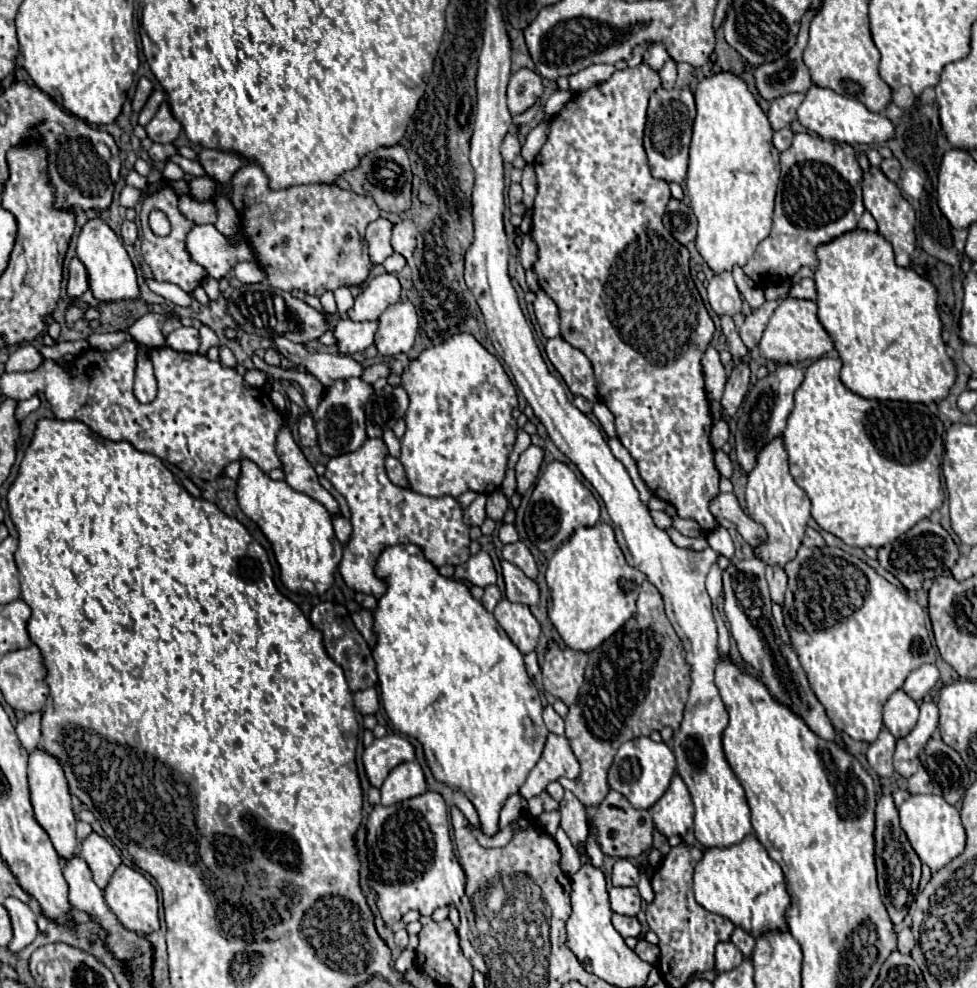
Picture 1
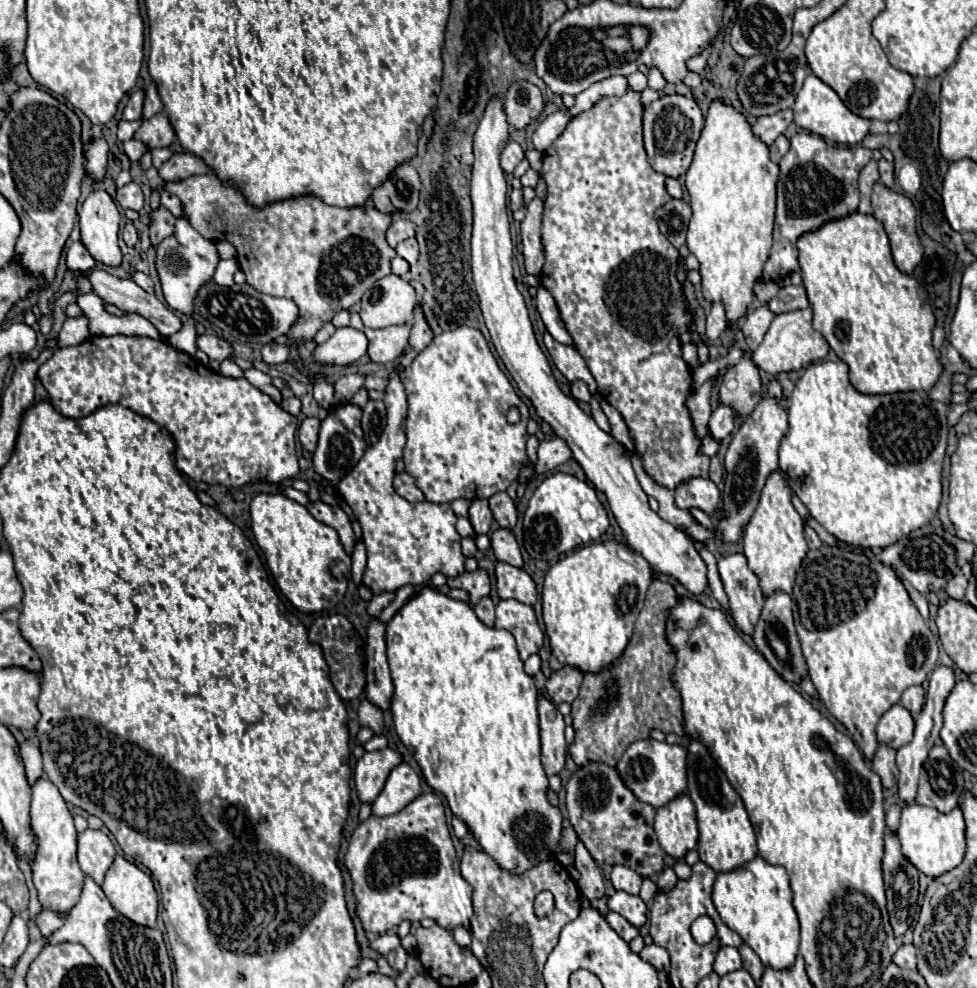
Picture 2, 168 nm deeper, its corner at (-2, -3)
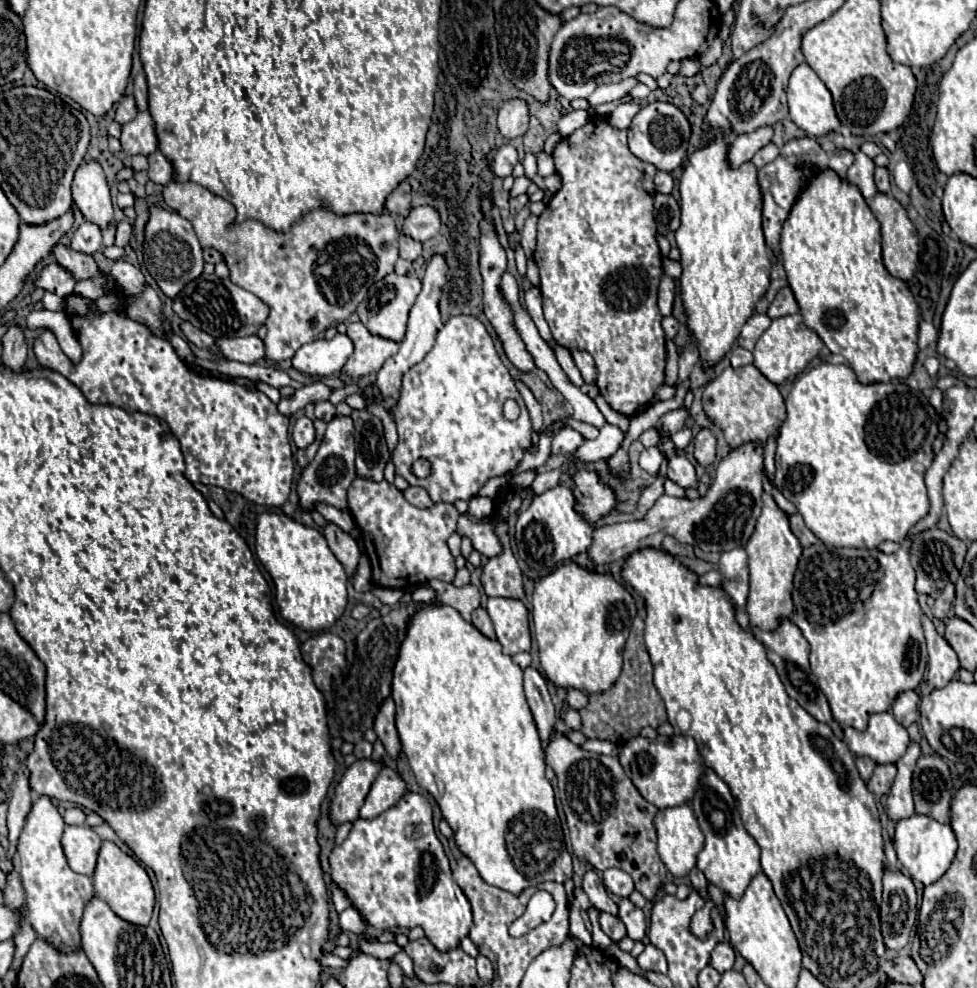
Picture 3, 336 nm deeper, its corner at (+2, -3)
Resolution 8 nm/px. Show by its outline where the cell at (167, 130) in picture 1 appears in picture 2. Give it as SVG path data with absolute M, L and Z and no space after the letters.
M158 113L150 119L144 119L140 129L134 135L134 139L144 141L152 149L154 147L168 147L174 141L174 137L176 137L176 133L164 113Z

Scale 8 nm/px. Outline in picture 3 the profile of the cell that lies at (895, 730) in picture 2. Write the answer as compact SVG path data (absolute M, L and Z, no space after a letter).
M892 713L872 715L866 731L844 727L844 743L856 757L870 757L874 763L896 763L908 747L908 731L896 723Z

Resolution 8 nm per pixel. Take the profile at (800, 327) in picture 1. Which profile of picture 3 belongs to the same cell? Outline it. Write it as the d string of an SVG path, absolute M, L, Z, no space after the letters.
M800 313L786 315L780 319L774 319L772 325L756 341L754 365L762 371L762 375L768 381L772 381L774 385L782 385L782 383L792 381L798 373L802 373L806 369L806 365L820 353L822 347L824 347L822 339L802 323Z

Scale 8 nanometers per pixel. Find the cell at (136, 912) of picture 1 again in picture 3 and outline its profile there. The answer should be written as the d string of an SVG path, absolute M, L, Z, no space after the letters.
M104 841L98 851L98 865L94 871L94 893L98 899L106 901L110 909L124 921L134 925L148 925L154 909L154 889L150 877L134 857L124 853L112 841Z

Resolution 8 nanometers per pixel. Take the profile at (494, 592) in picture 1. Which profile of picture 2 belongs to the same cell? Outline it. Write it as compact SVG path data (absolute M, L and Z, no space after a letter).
M490 597L480 599L480 603L474 605L474 611L476 611L478 619L480 619L484 625L488 625L488 627L494 625L494 603L492 603Z

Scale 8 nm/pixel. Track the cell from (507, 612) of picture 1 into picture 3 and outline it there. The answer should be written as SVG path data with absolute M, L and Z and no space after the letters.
M488 599L486 611L506 655L530 651L528 609L520 599Z

